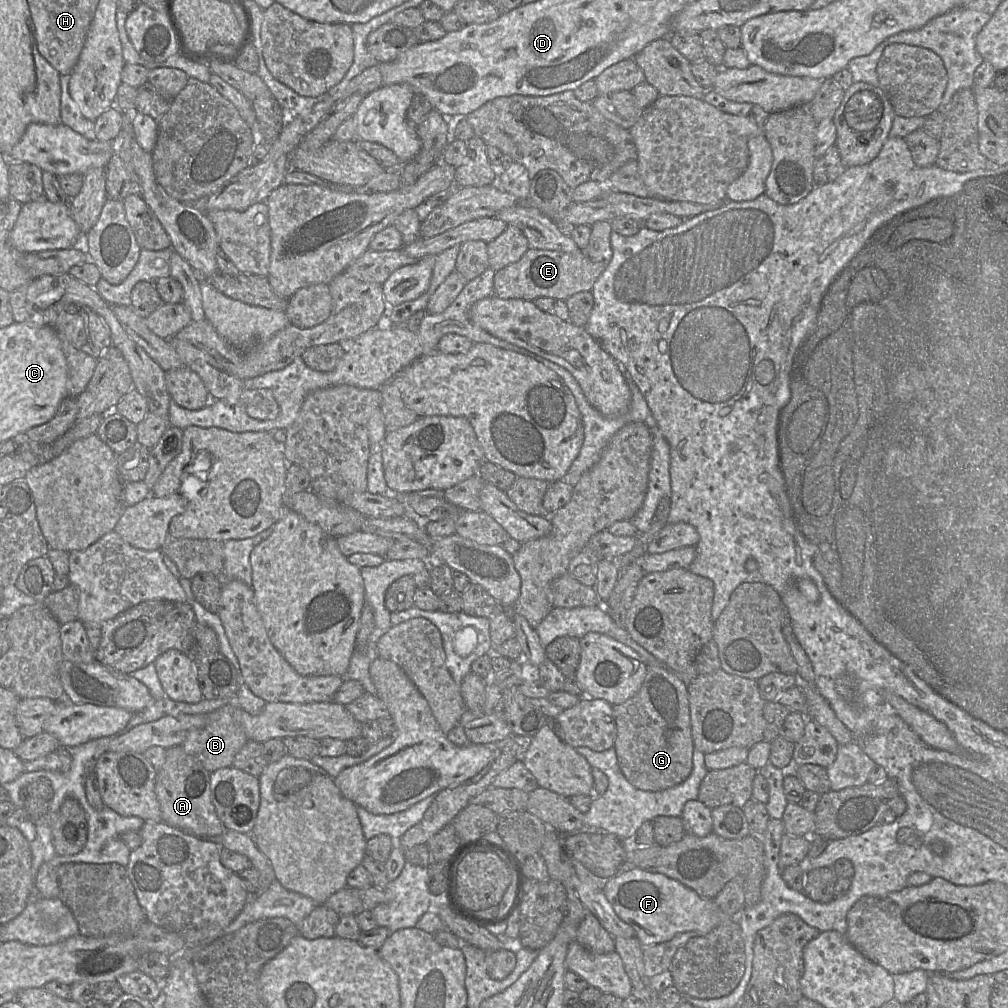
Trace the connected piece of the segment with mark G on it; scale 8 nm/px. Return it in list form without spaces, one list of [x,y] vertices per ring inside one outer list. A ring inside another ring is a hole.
[[[648,666],[639,691],[623,703],[612,705],[617,735],[614,743],[618,764],[626,779],[644,791],[661,791],[685,781],[693,769],[694,742],[691,732],[687,684],[673,671],[660,666]]]

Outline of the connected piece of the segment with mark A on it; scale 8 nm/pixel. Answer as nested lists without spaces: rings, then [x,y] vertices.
[[[181,746],[166,750],[165,762],[156,773],[155,794],[162,822],[199,838],[221,837],[225,832],[210,798],[210,772]]]

